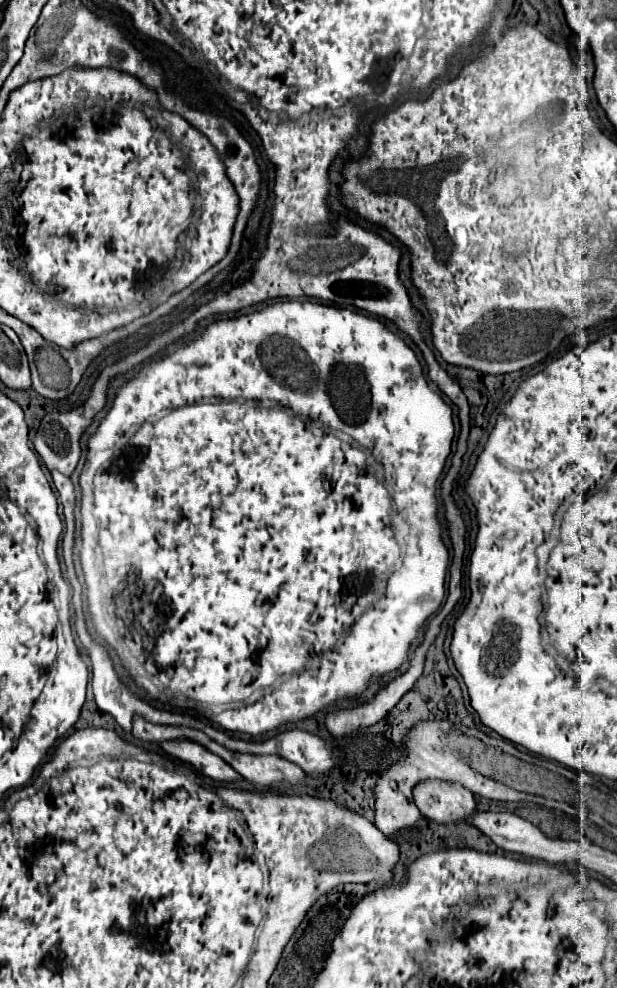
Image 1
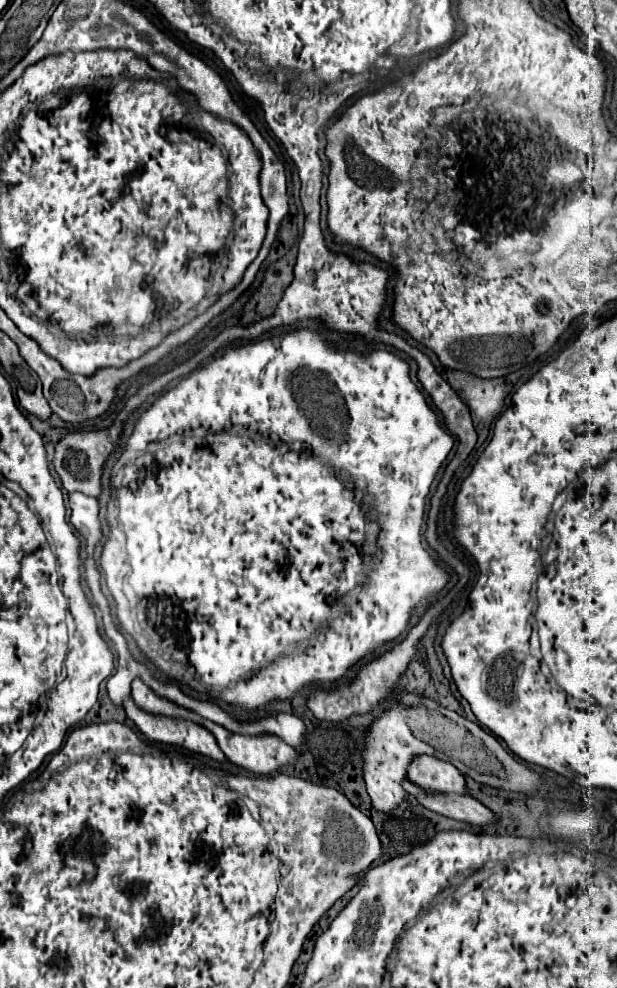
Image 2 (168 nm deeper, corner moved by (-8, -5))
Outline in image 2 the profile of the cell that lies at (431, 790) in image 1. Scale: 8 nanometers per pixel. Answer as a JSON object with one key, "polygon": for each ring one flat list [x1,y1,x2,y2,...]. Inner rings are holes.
{"polygon":[[422,755,412,763,412,767,408,769,408,779,410,783,418,785,428,793,444,793,444,795,468,793,464,775,456,767,452,767,452,763,428,755]]}

